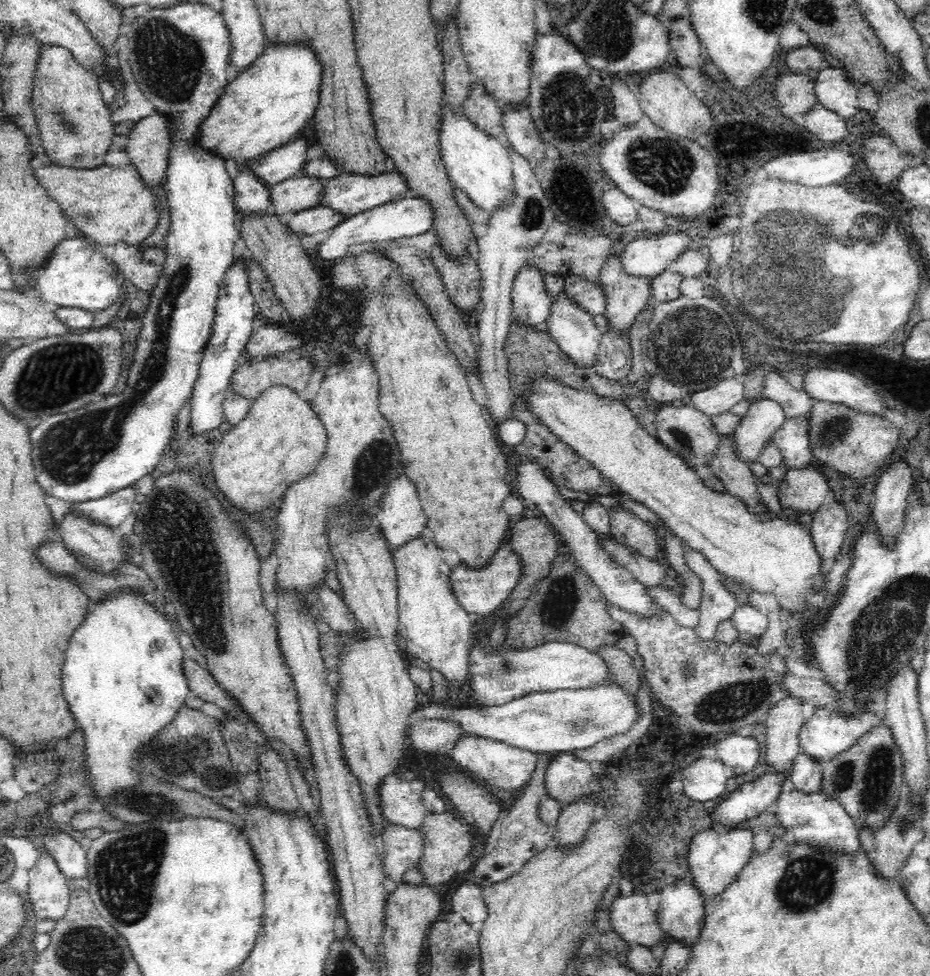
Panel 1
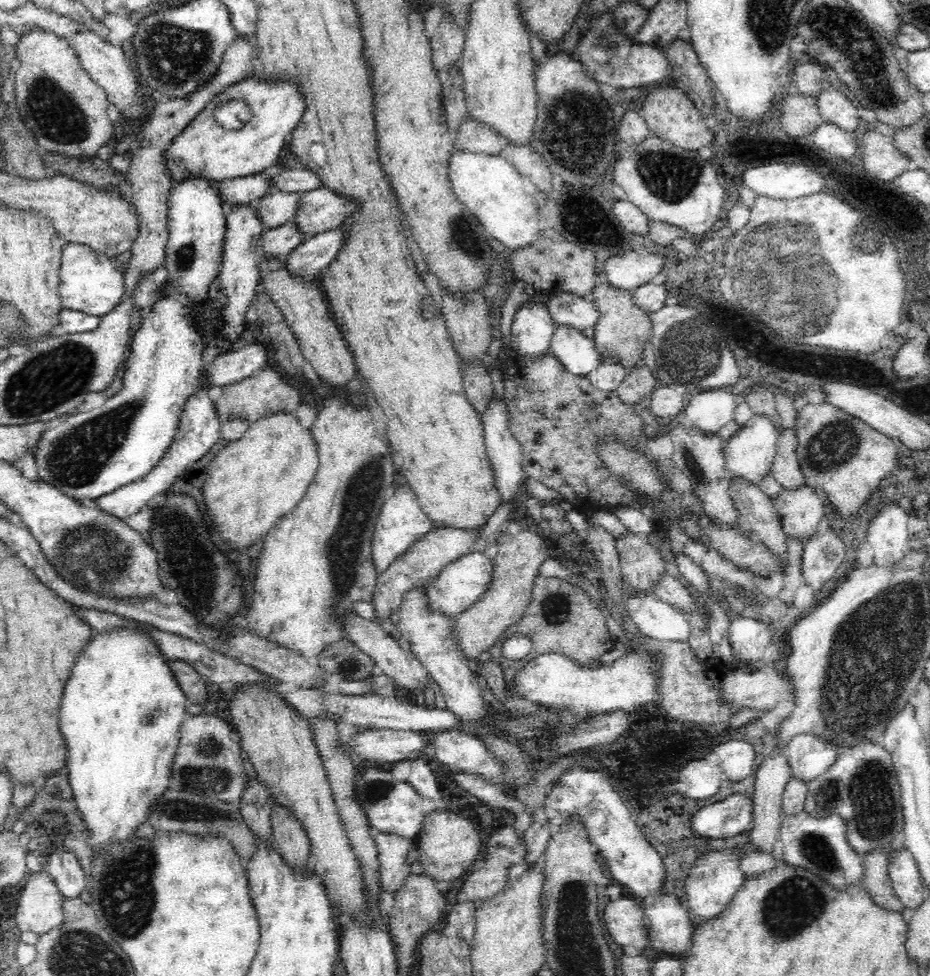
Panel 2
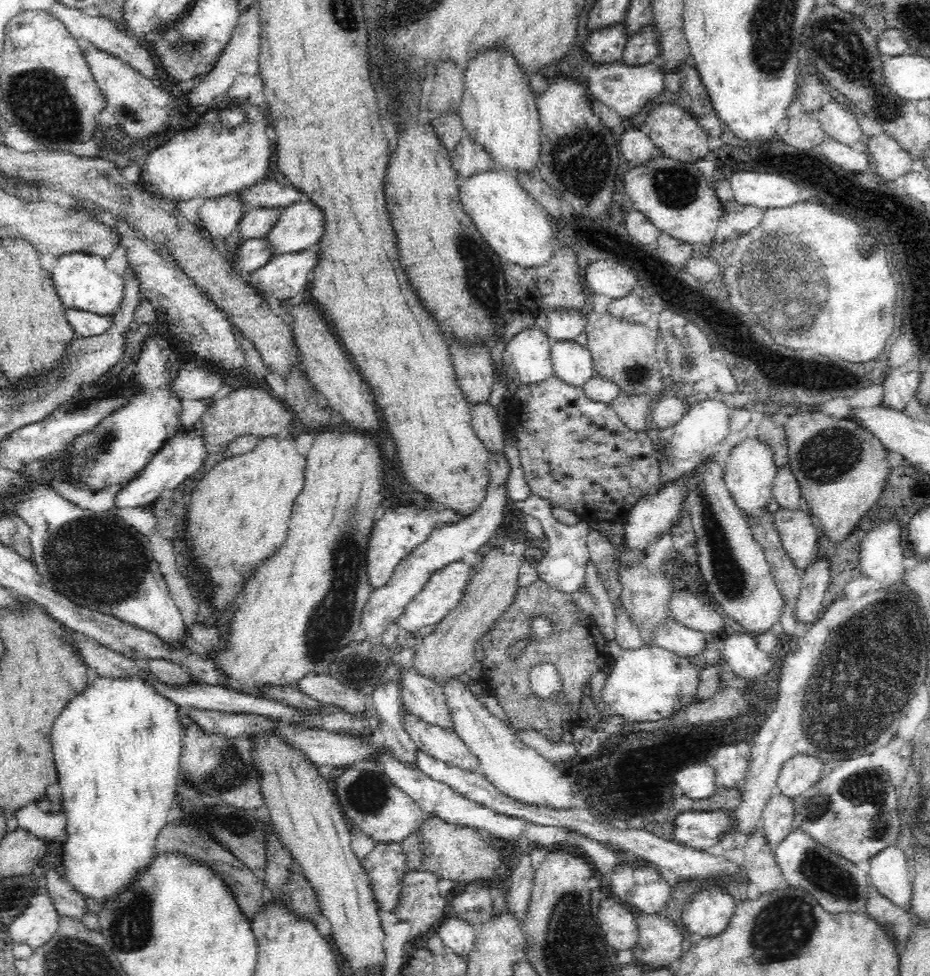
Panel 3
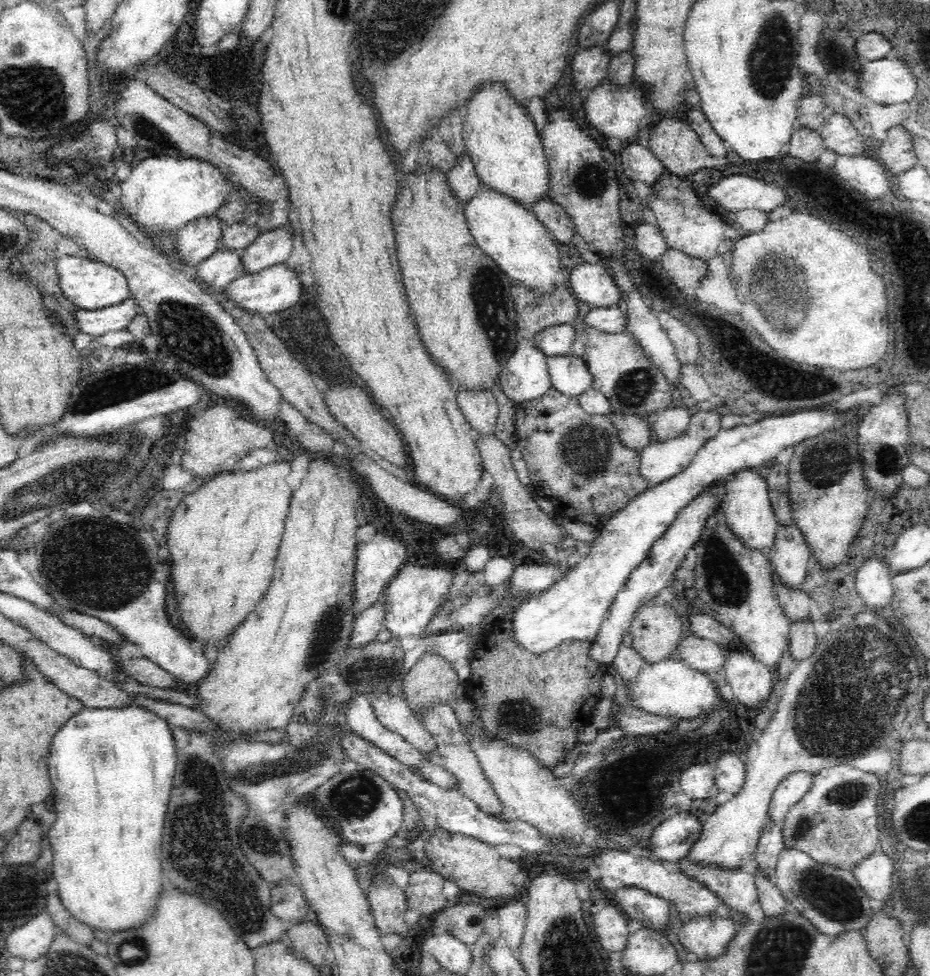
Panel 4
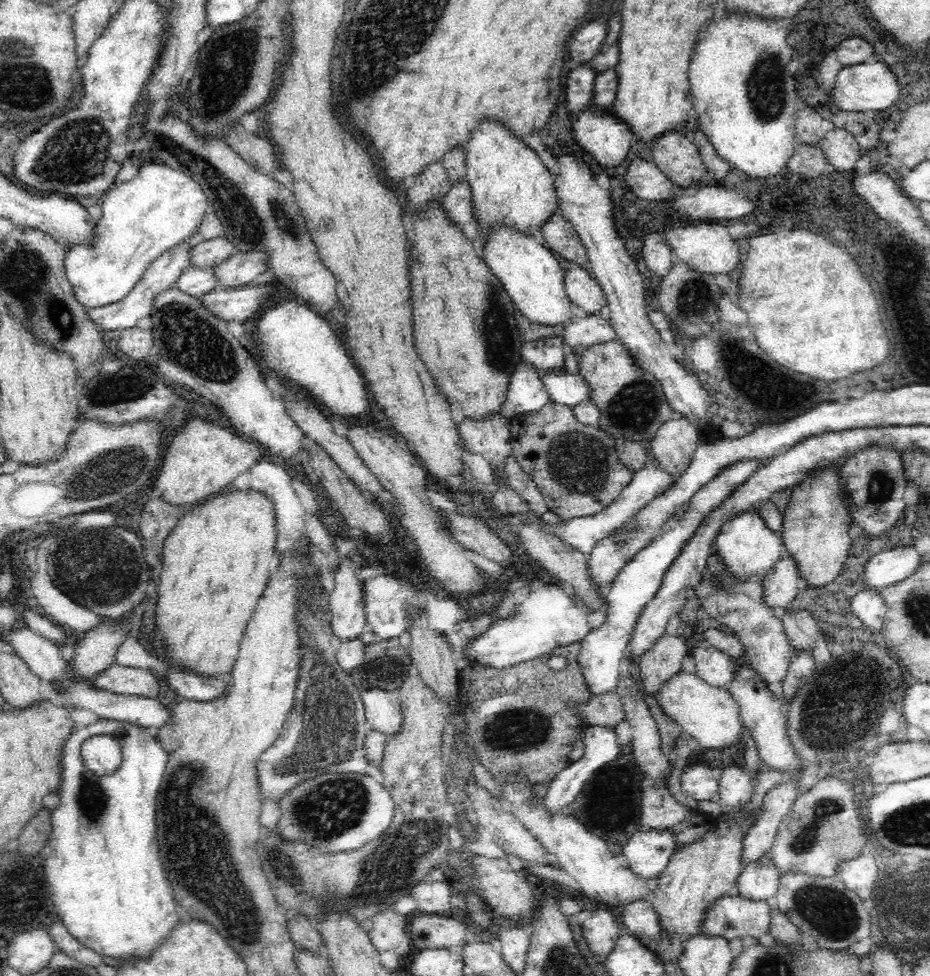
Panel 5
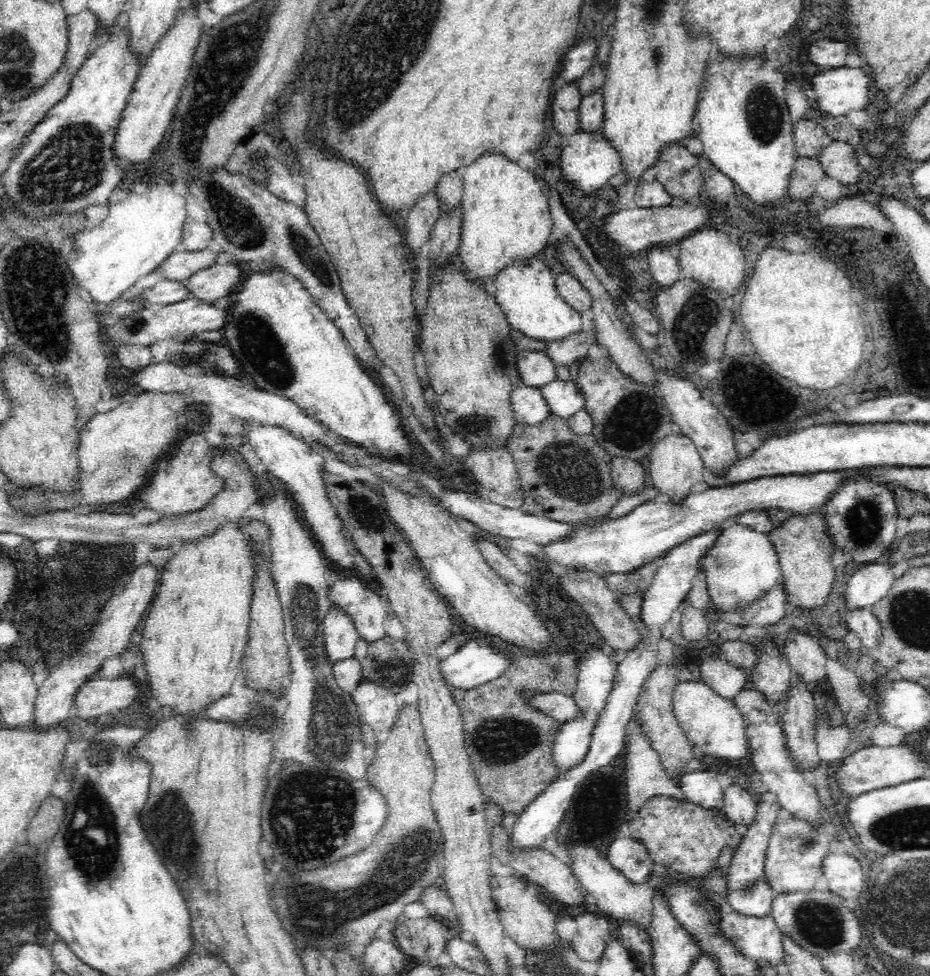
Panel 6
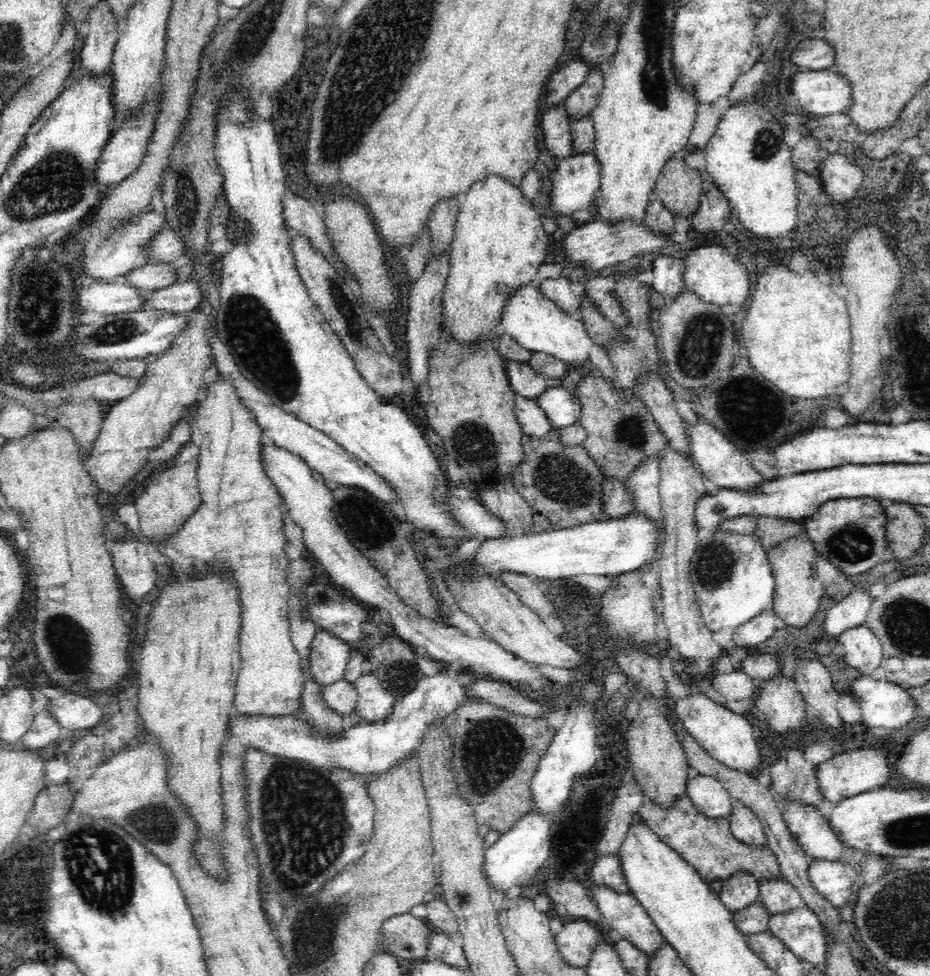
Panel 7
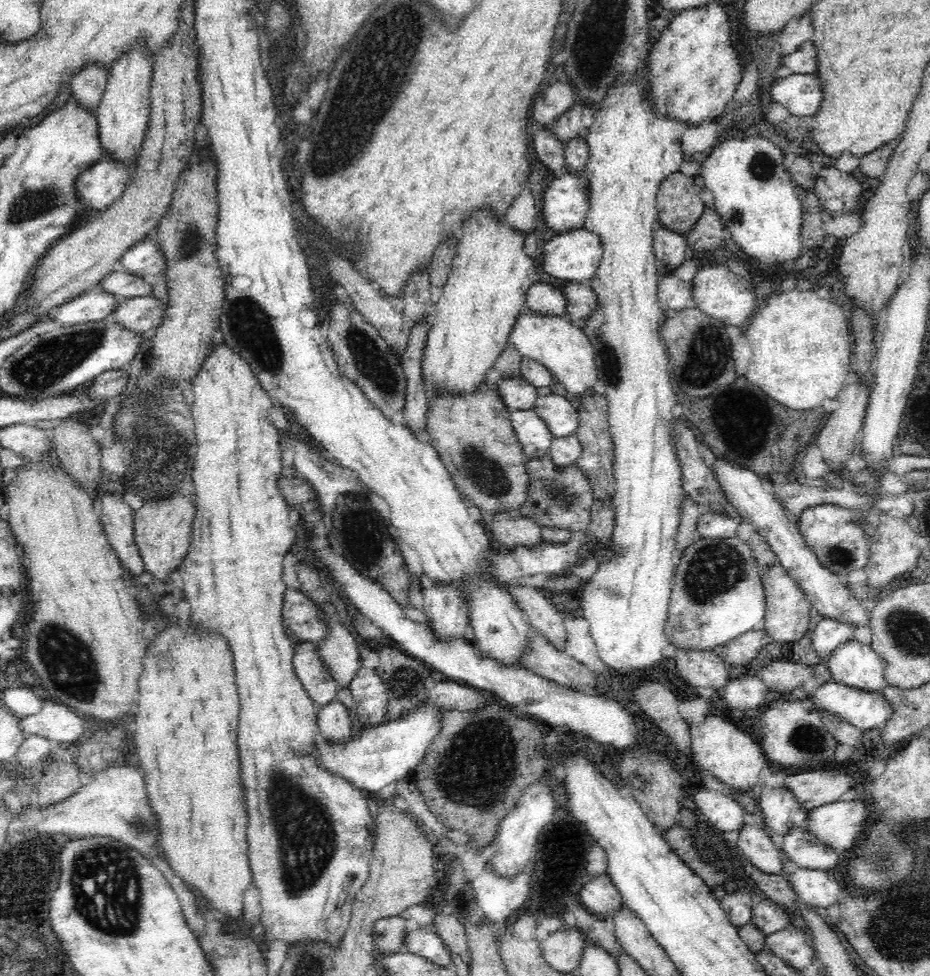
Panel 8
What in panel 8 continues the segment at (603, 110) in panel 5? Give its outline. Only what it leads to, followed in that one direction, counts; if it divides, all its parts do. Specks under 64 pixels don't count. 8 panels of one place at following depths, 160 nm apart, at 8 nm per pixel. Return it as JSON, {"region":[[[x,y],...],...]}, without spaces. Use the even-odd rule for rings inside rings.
{"region":[[[566,169],[564,174],[554,177],[543,194],[542,206],[545,222],[556,234],[582,227],[590,206],[590,183],[584,170],[574,173]]]}

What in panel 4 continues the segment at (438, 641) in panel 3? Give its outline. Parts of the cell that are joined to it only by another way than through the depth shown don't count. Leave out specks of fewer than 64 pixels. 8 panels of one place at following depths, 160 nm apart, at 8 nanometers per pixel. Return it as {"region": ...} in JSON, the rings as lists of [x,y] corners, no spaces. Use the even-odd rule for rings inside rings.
{"region":[[[426,651],[420,655],[420,659],[414,664],[409,672],[401,680],[403,693],[406,702],[412,711],[419,716],[419,708],[425,707],[436,701],[451,701],[454,690],[461,683],[458,678],[458,671],[454,669],[454,663],[446,657],[442,657],[438,651]]]}

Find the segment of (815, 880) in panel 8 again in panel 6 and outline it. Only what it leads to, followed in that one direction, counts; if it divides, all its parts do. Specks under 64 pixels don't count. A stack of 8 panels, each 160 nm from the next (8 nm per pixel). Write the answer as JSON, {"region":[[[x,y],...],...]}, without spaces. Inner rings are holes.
{"region":[[[832,854],[822,865],[829,888],[840,893],[844,900],[856,903],[852,898],[860,896],[866,890],[864,864],[848,854]]]}

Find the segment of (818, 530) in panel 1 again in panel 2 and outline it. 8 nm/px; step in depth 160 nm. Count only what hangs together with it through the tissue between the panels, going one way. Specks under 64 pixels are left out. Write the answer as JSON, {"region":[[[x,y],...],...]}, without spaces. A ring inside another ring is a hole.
{"region":[[[830,526],[826,532],[814,532],[804,542],[803,546],[803,558],[801,563],[801,570],[805,583],[811,587],[814,595],[824,590],[824,585],[830,583],[831,578],[834,575],[834,570],[838,569],[840,562],[844,560],[844,554],[846,554],[846,548],[844,548],[844,542],[842,538],[838,536],[838,532]]]}

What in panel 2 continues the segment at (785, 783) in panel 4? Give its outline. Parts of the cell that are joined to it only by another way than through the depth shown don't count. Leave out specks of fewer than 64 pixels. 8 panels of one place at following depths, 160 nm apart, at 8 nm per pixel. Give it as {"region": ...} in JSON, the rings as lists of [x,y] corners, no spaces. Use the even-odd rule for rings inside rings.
{"region":[[[812,731],[794,735],[786,745],[792,778],[805,782],[810,782],[826,772],[841,753],[838,743],[830,743],[826,737]]]}

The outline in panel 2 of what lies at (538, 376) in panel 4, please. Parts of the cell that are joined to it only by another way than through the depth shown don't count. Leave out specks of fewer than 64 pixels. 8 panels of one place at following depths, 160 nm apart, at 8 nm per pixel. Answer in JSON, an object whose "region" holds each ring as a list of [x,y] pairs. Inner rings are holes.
{"region":[[[522,302],[512,322],[510,350],[530,355],[547,353],[555,326],[547,302]]]}

